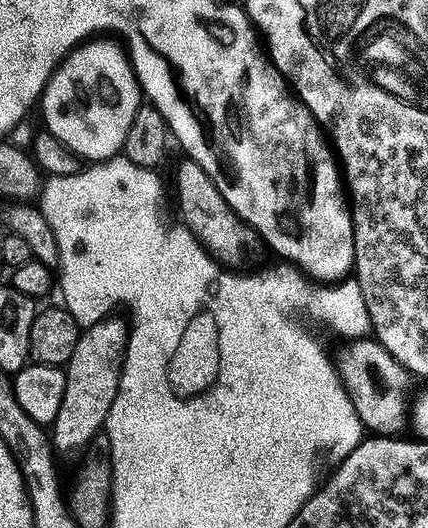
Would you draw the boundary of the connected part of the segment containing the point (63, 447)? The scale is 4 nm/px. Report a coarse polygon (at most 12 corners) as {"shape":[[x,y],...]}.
{"shape":[[120,316],[87,327],[66,365],[61,455],[107,427],[129,333]]}

